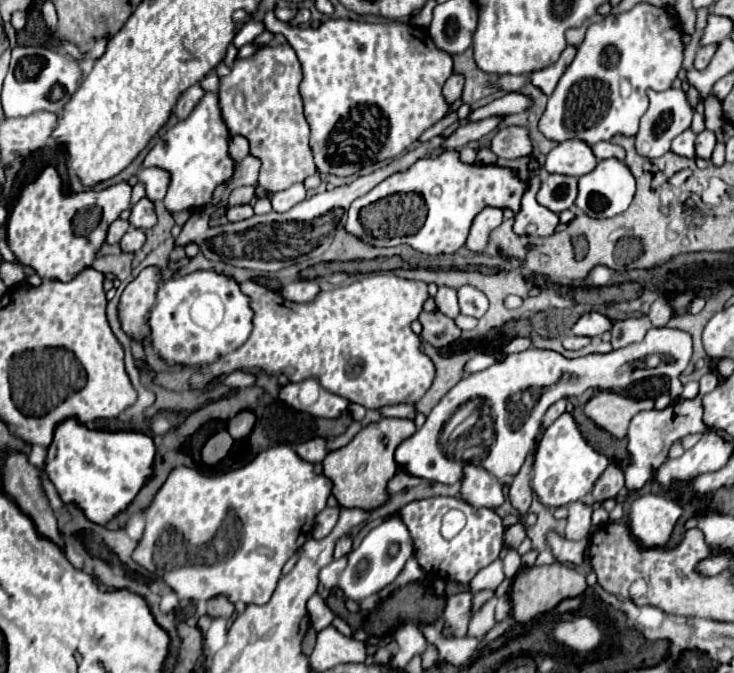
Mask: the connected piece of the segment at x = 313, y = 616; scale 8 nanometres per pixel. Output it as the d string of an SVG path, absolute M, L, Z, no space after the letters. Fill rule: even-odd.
M318 593L308 599L308 613L310 613L310 621L316 632L330 627L335 617L333 612L326 607L324 599L322 599Z

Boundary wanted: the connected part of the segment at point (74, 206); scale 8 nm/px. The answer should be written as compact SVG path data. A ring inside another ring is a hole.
M44 165L36 177L22 187L8 215L8 247L16 261L32 267L40 279L68 283L92 265L96 253L106 241L108 227L124 209L130 207L130 191L132 187L126 181L114 183L100 191L64 191L64 181L58 169L54 165Z

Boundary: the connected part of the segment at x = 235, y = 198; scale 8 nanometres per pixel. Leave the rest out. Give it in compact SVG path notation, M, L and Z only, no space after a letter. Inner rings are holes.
M250 185L250 187L238 187L232 191L230 195L230 205L238 205L238 203L248 203L254 195L254 187L256 185Z

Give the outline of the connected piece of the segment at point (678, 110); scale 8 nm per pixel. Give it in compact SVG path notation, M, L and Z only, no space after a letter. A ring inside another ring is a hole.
M672 87L666 91L648 91L648 99L650 99L650 107L640 119L640 129L636 135L636 151L642 157L656 159L656 157L662 157L666 151L670 151L672 139L690 127L694 109L690 107L690 101L684 89Z

